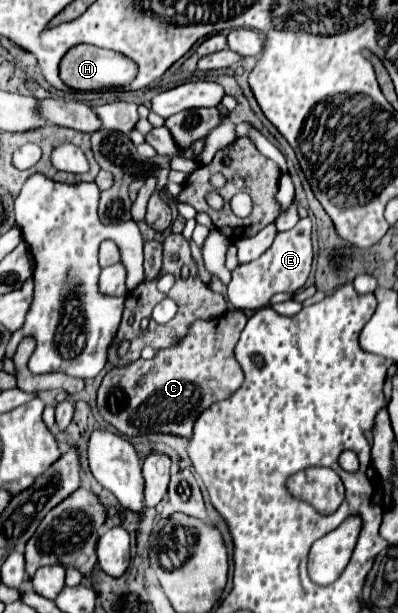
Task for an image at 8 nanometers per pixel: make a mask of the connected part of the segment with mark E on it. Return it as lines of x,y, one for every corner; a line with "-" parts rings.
303,218
291,230
279,232
271,248
265,254
261,254
257,260
241,264
237,270
233,270
233,278
229,282
229,302
237,310
255,312
259,308
265,308
271,296
277,292
289,292
289,294
297,292
299,288
303,288
311,272
311,260
313,260
311,220

